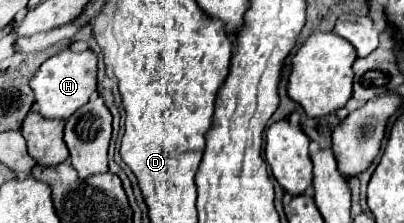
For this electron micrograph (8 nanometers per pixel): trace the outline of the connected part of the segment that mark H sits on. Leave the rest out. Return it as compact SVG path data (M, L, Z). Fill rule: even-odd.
M63 49L59 55L49 57L35 77L31 79L31 89L35 93L35 103L39 105L39 113L49 119L69 119L79 107L83 107L89 97L97 89L97 55L93 51L75 53L71 49Z

